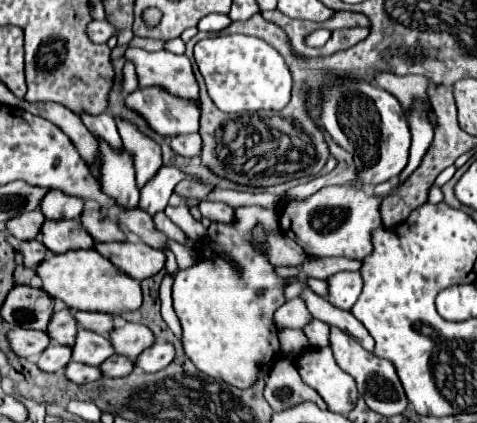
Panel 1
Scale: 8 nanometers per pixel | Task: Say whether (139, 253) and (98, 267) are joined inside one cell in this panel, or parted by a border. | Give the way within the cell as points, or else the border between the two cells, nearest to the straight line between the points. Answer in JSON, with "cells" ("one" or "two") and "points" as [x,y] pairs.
{"cells":"two","points":[[93,249],[97,250],[104,258],[111,260],[116,265],[116,268],[124,271],[124,274],[140,282]]}

